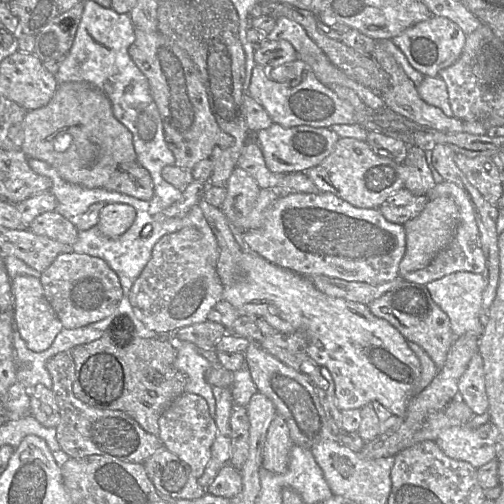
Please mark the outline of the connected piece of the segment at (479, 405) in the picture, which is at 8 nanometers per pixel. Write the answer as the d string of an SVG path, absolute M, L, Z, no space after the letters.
M479 353L473 355L460 377L458 392L475 415L487 412L489 402L485 389L483 360Z

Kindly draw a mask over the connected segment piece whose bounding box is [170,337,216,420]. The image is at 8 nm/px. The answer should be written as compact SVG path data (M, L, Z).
M172 337L172 346L177 350L173 366L187 376L185 392L203 397L208 404L209 413L215 420L216 402L212 386L205 380L205 373L210 367L210 362L200 354L199 348L188 341Z

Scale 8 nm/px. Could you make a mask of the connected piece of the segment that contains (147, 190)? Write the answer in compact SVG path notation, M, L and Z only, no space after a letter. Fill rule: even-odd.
M138 161L121 164L104 188L144 201L150 200L154 195L151 175Z

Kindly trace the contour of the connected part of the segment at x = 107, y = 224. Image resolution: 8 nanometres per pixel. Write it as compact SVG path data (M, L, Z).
M105 204L97 224L101 234L116 238L124 234L134 223L136 210L128 204Z

